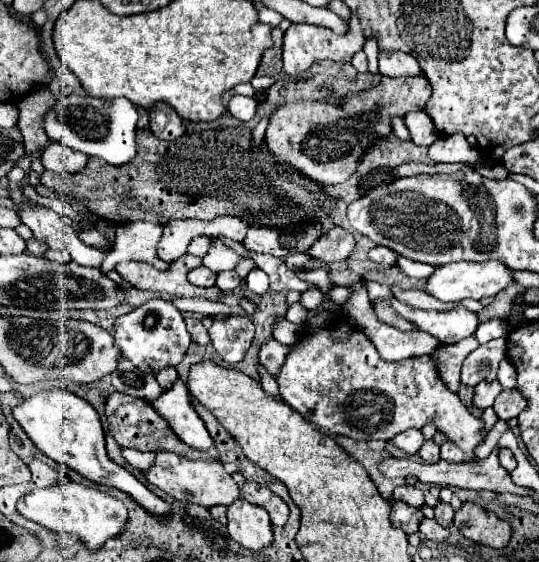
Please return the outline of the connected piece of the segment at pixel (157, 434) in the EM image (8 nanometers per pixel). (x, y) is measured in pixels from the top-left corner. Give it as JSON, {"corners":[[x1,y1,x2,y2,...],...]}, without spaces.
{"corners":[[123,392,111,394,107,398,107,404,105,404,105,416,107,416,109,430,111,430,113,438,123,448,135,448,135,450,159,450,159,448,163,448,163,450,171,450,179,456,189,456,189,458,197,458,197,460,199,458,201,460,217,460,219,458,219,454,213,446,211,446,211,450,195,450,195,448,187,446,185,442,181,442,149,402,143,402,139,398,131,398,129,394,123,394]]}

